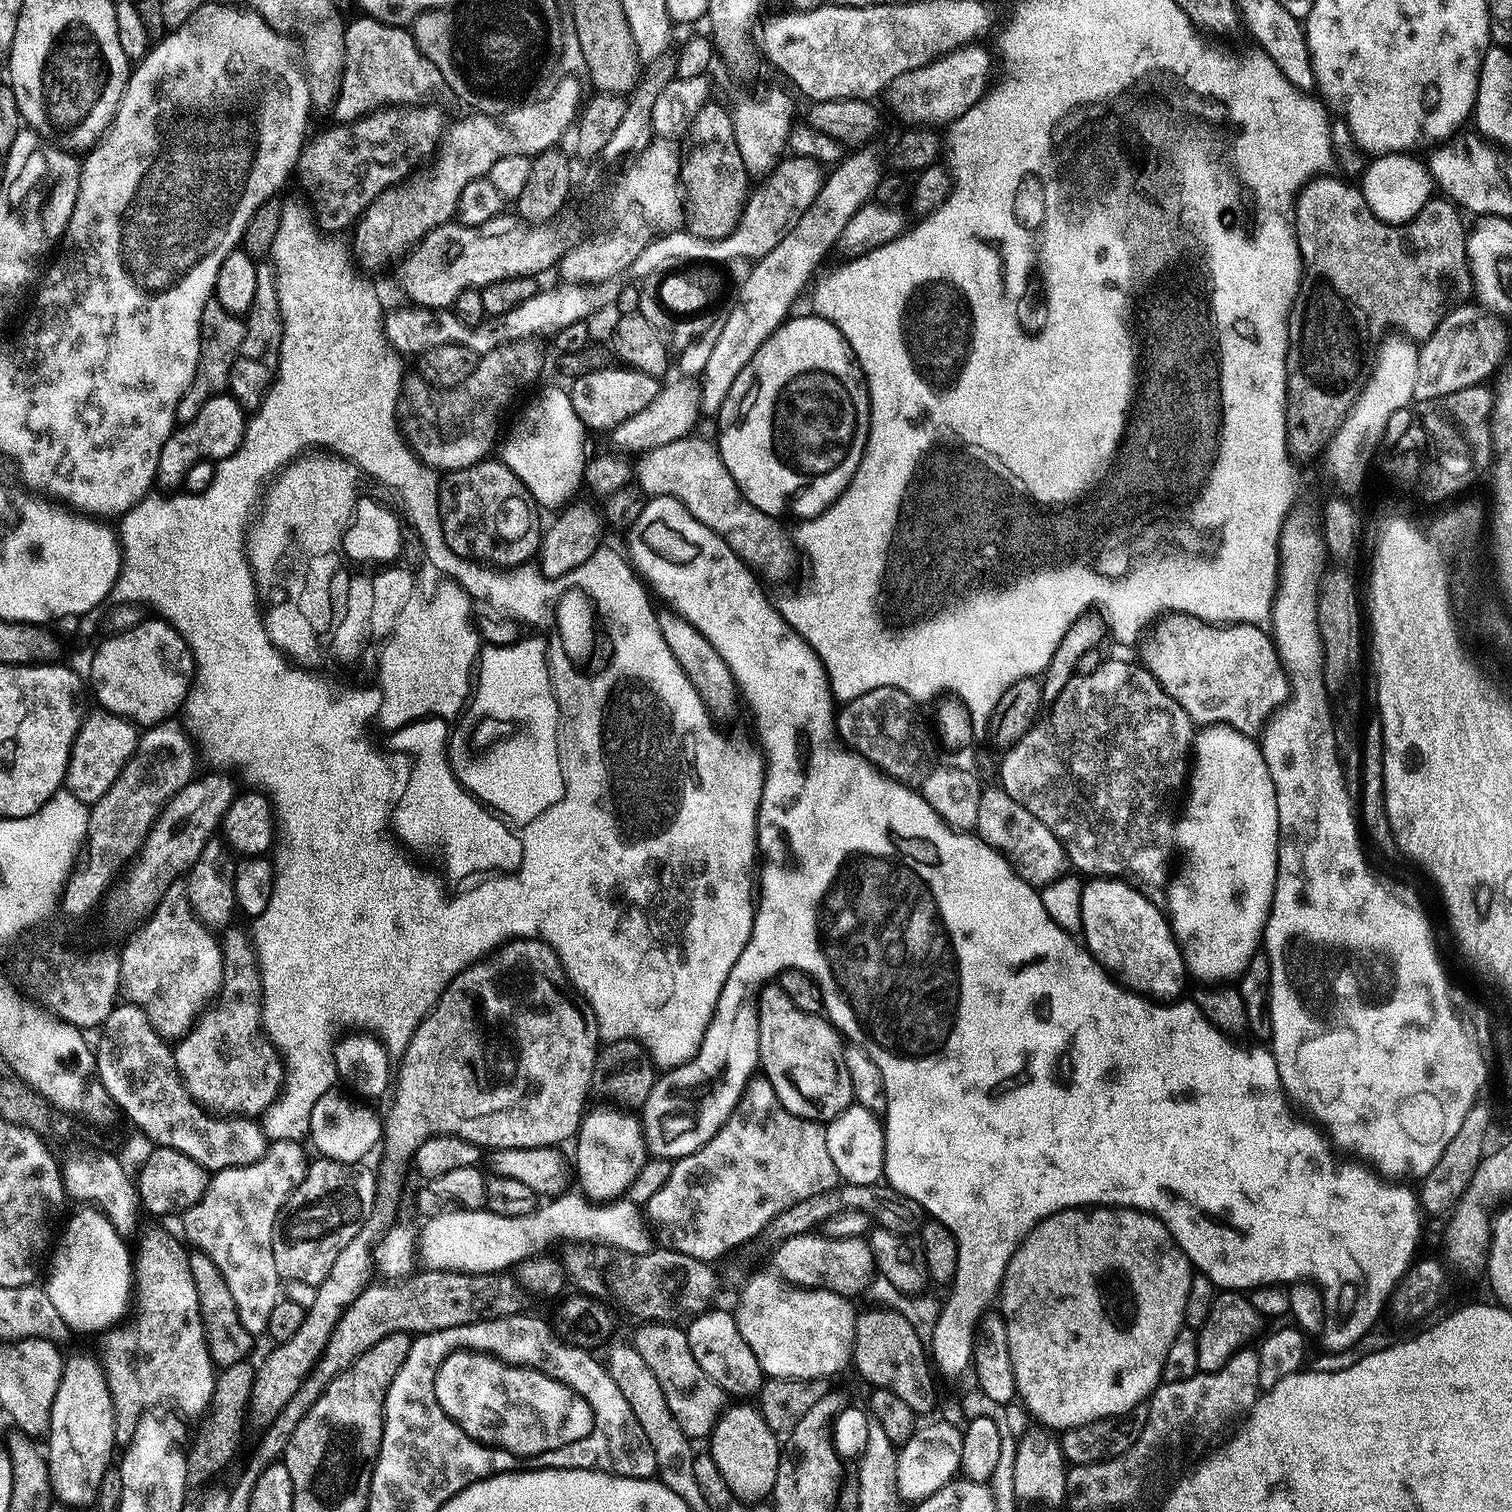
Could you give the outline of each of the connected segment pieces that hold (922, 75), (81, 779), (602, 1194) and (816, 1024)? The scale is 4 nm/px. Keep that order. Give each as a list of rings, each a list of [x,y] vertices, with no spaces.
[[[977,46],[947,52],[936,60],[894,78],[886,89],[888,104],[908,126],[947,126],[984,96],[988,80],[988,56]]]
[[[89,711],[80,721],[80,729],[72,743],[63,783],[63,787],[71,796],[89,806],[96,804],[98,798],[102,798],[102,794],[110,790],[122,766],[126,766],[126,762],[134,754],[138,739],[137,725],[131,720],[116,716],[112,712],[95,711]]]
[[[602,1107],[598,1112],[589,1111],[581,1119],[580,1131],[574,1137],[574,1176],[580,1179],[579,1191],[592,1202],[609,1202],[623,1197],[646,1159],[639,1119],[624,1110]]]
[[[776,982],[761,987],[754,1004],[754,1020],[755,1016],[759,1067],[782,1106],[790,1114],[817,1122],[833,1120],[839,1112],[845,1112],[854,1100],[844,1057],[846,1044],[831,1023],[823,1015],[798,1010]]]

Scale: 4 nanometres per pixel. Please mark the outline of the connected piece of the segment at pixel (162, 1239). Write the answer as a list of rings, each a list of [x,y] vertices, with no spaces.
[[[148,1228],[142,1232],[139,1233],[141,1236],[136,1248],[134,1244],[136,1324],[121,1323],[108,1328],[102,1336],[104,1349],[98,1352],[114,1406],[116,1438],[124,1446],[131,1442],[136,1423],[147,1413],[144,1411],[159,1400],[173,1400],[180,1404],[182,1411],[201,1414],[210,1402],[218,1373],[208,1354],[204,1338],[204,1327],[198,1310],[198,1292],[194,1290],[194,1274],[190,1274],[189,1249],[179,1239],[176,1241],[164,1228]]]

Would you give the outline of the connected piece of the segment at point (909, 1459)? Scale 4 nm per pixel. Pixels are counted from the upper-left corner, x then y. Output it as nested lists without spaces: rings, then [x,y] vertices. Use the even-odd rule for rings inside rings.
[[[940,1420],[937,1424],[917,1427],[916,1433],[905,1444],[899,1445],[898,1490],[901,1501],[919,1502],[930,1494],[942,1490],[959,1473],[962,1458],[963,1431],[959,1427]]]

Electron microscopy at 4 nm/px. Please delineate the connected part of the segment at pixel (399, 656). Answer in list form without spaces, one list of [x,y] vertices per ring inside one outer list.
[[[440,578],[429,600],[424,600],[413,612],[401,611],[392,627],[387,640],[383,641],[380,652],[381,694],[379,710],[374,715],[374,722],[391,734],[401,726],[430,716],[453,721],[464,710],[472,690],[472,673],[482,648],[482,638],[473,629],[472,622],[465,618],[467,609],[472,607],[469,596],[461,591],[459,585],[450,578]]]

